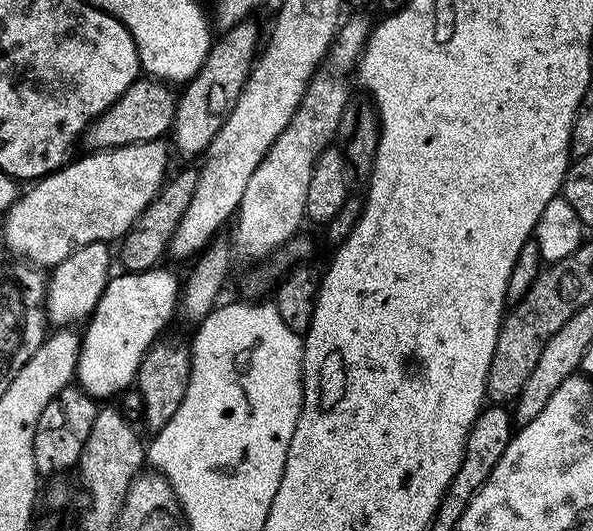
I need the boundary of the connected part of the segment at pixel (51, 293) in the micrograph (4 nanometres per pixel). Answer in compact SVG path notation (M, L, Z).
M90 243L84 247L77 247L74 253L65 257L65 261L61 261L50 272L47 279L45 310L48 320L56 328L63 329L68 325L79 325L91 318L113 271L111 249L106 243Z

